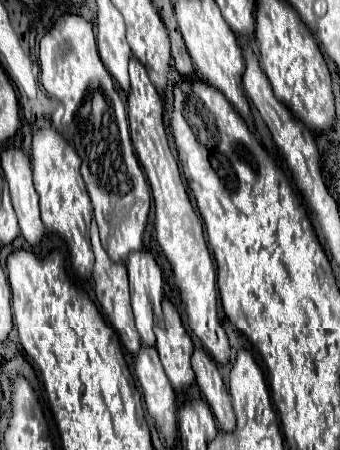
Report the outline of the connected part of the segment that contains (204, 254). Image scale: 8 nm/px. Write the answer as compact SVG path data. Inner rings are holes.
M136 58L130 60L128 70L130 70L130 82L132 82L132 90L128 94L130 138L134 144L138 162L152 188L152 198L154 198L154 208L156 208L156 224L154 224L156 240L172 266L174 282L176 282L176 286L180 290L180 298L186 306L188 326L200 338L200 342L204 344L208 354L214 358L214 362L224 366L230 360L230 344L228 344L228 336L216 316L216 302L218 302L216 272L214 272L214 262L210 258L210 252L206 248L202 220L196 216L196 212L190 204L190 198L182 184L178 164L168 148L166 130L162 124L162 112L164 112L162 98L154 90L152 82L146 74L146 68Z

